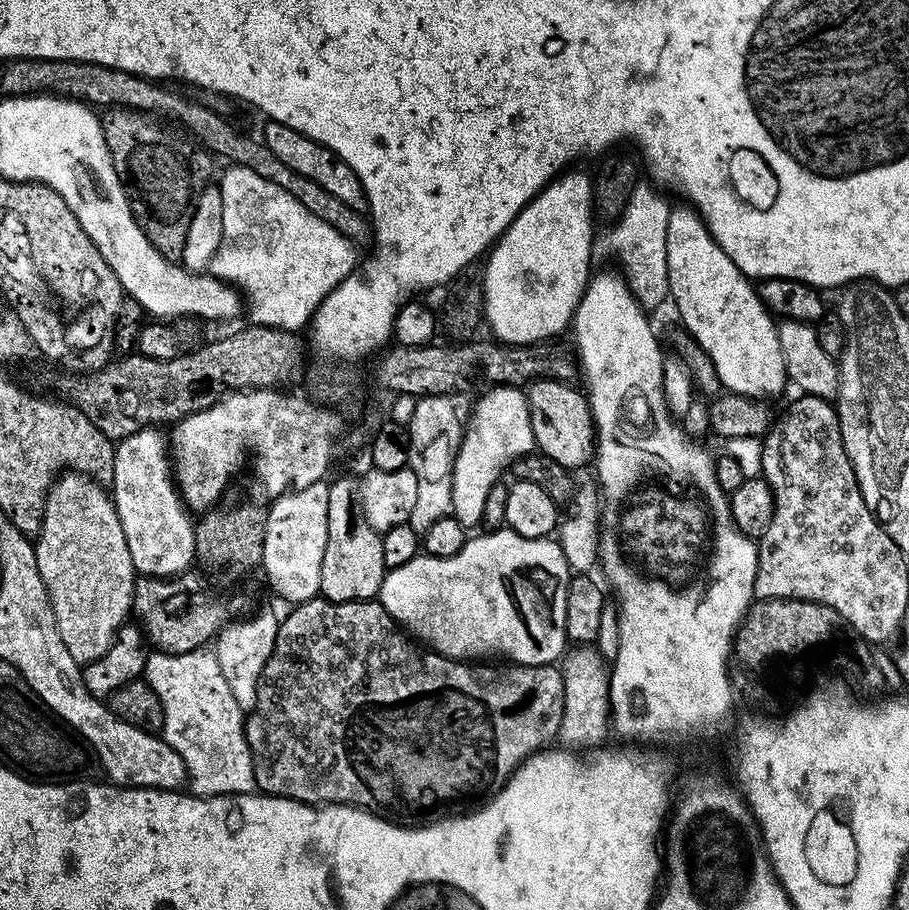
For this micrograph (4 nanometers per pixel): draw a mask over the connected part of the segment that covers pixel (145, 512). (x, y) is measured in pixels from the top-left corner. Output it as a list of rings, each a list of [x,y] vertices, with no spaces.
[[[143,428],[130,438],[116,444],[114,470],[110,481],[110,495],[118,510],[122,530],[125,531],[126,544],[139,575],[171,579],[186,572],[195,559],[194,520],[183,501],[177,485],[173,482],[174,470],[171,466],[170,444],[161,429]]]

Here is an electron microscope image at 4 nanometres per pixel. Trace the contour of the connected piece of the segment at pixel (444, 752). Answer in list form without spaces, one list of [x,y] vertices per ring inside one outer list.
[[[317,598],[295,605],[291,611],[288,620],[284,618],[279,621],[277,640],[258,678],[256,708],[247,713],[243,721],[246,742],[253,758],[256,788],[263,795],[281,796],[287,800],[317,806],[333,802],[351,804],[353,808],[375,809],[387,819],[405,826],[423,826],[449,816],[467,813],[489,793],[500,792],[526,757],[549,747],[560,735],[564,709],[564,674],[559,667],[551,664],[504,662],[501,663],[501,668],[491,668],[488,665],[491,663],[488,662],[453,660],[451,656],[444,656],[441,652],[421,646],[415,639],[407,640],[404,637],[407,635],[392,619],[392,615],[380,605],[379,599],[333,604]]]

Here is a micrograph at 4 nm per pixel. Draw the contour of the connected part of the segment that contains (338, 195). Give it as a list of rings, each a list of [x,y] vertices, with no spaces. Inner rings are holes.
[[[268,120],[265,125],[264,144],[272,151],[272,156],[278,163],[285,164],[290,171],[297,172],[302,179],[317,184],[326,195],[333,196],[338,203],[345,204],[346,207],[362,214],[368,212],[368,199],[362,182],[354,174],[354,170],[350,170],[350,166],[346,166],[346,162],[338,158],[338,154],[334,154],[326,146],[306,138],[306,134],[277,120]]]

